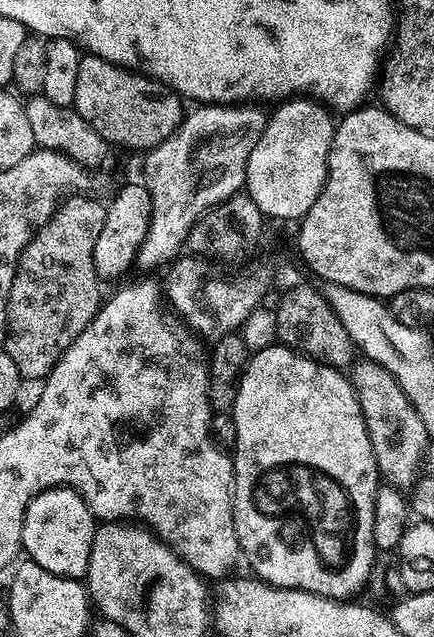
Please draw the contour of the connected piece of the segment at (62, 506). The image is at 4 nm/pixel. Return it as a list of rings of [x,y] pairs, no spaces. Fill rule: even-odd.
[[[52,487],[41,491],[28,505],[22,518],[22,546],[33,562],[39,563],[48,573],[63,575],[65,579],[85,580],[88,557],[96,520],[82,496],[69,487]]]

